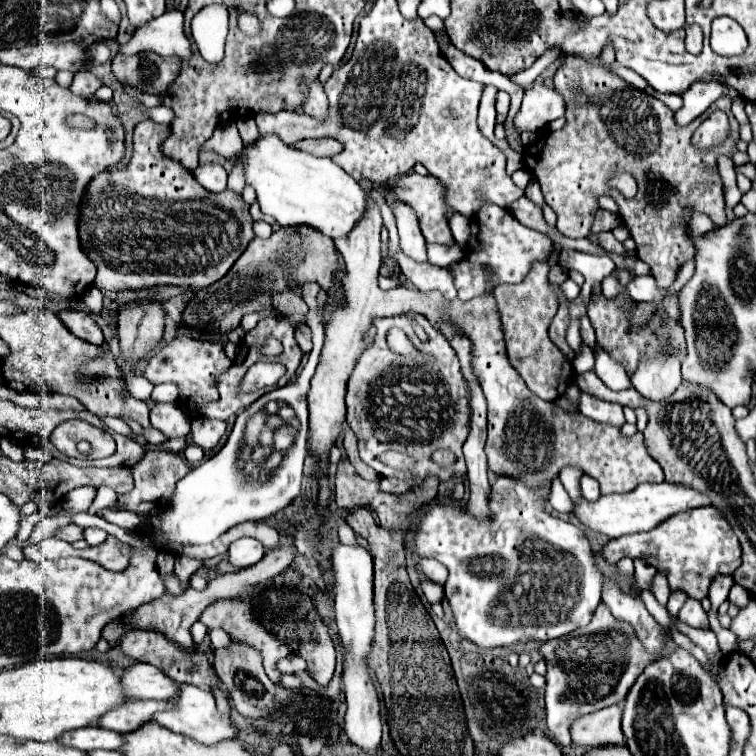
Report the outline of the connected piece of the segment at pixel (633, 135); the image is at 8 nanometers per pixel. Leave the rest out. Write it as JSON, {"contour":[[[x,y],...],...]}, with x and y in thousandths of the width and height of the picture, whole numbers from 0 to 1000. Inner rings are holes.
{"contour":[[[746,74],[743,87],[733,98],[735,106],[735,119],[751,132],[751,159],[743,172],[729,173],[709,185],[698,196],[698,204],[693,204],[696,222],[709,233],[709,238],[717,246],[720,265],[733,275],[738,283],[738,296],[735,302],[754,315],[770,315],[778,312],[783,291],[791,272],[794,259],[810,259],[817,272],[820,272],[820,288],[828,294],[833,302],[833,312],[841,317],[841,336],[849,347],[854,347],[862,354],[862,365],[868,368],[873,381],[881,381],[889,376],[889,368],[894,360],[902,354],[905,347],[910,347],[918,336],[913,333],[913,323],[907,315],[907,302],[902,294],[902,280],[905,275],[915,272],[921,280],[937,283],[944,294],[960,294],[958,283],[958,254],[952,257],[952,230],[950,230],[950,217],[947,209],[952,204],[963,204],[974,198],[976,188],[976,172],[979,164],[974,161],[971,151],[967,148],[968,134],[963,130],[950,130],[931,151],[926,151],[918,161],[910,167],[897,167],[892,161],[892,148],[865,127],[833,114],[828,106],[823,106],[817,98],[812,98],[804,87],[788,87],[775,82],[767,74]],[[947,146],[958,146],[963,152],[966,175],[958,189],[939,198],[921,198],[913,190],[913,183],[918,172]],[[810,222],[817,222],[823,228],[831,228],[839,233],[844,243],[844,254],[839,262],[825,262],[817,251],[804,246],[804,235]]]}

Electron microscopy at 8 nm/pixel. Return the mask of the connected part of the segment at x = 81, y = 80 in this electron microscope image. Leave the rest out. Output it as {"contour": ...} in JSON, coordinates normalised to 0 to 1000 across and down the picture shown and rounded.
{"contour":[[[103,95],[93,111],[93,122],[106,130],[122,130],[135,108],[122,95]]]}

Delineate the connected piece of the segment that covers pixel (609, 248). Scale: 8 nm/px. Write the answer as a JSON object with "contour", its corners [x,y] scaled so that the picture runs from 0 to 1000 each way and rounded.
{"contour":[[[796,307],[796,310],[791,310],[791,312],[794,312],[796,328],[799,328],[802,333],[815,333],[815,336],[820,336],[820,339],[833,339],[833,336],[825,331],[825,323],[817,320],[817,317],[810,312],[810,307]]]}

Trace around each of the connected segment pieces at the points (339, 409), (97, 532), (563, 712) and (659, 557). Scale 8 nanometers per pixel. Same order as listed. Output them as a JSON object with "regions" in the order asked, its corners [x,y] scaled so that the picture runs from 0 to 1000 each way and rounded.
{"regions":[[[[492,262],[487,265],[489,275],[484,275],[484,286],[479,286],[479,296],[468,299],[468,304],[460,312],[442,320],[444,331],[455,339],[458,347],[458,360],[452,365],[455,394],[437,413],[437,426],[431,423],[429,460],[423,466],[423,479],[418,484],[418,492],[410,503],[410,516],[405,521],[410,545],[407,590],[410,601],[423,616],[423,648],[418,677],[426,683],[426,688],[431,688],[437,677],[434,664],[439,656],[434,624],[429,622],[429,616],[434,616],[437,595],[444,587],[458,556],[458,505],[476,468],[484,463],[481,450],[495,423],[537,415],[558,415],[577,434],[585,434],[585,429],[601,429],[601,434],[606,434],[606,439],[622,450],[627,497],[632,500],[646,534],[646,622],[651,622],[656,630],[680,632],[701,646],[720,648],[730,640],[730,635],[746,616],[765,616],[775,630],[791,635],[796,656],[825,653],[839,648],[844,640],[878,635],[876,619],[868,614],[868,608],[862,608],[862,603],[852,593],[849,571],[841,571],[836,579],[828,579],[820,574],[820,566],[786,558],[767,545],[754,550],[743,545],[733,532],[722,532],[696,513],[690,497],[675,484],[651,381],[643,386],[643,392],[635,392],[622,399],[607,396],[587,399],[582,397],[582,386],[556,386],[550,381],[537,378],[513,386],[503,384],[497,366],[501,365],[505,351],[505,286]]],[[[114,698],[111,701],[111,714],[116,717],[116,722],[130,722],[140,714],[140,701],[132,701],[132,698]]],[[[799,799],[791,802],[775,831],[720,849],[712,862],[722,873],[722,955],[725,966],[733,971],[733,981],[746,989],[754,987],[754,960],[762,950],[825,929],[831,913],[857,876],[884,868],[892,860],[894,852],[886,844],[870,865],[854,862],[839,831],[831,823],[812,817]]],[[[937,669],[899,677],[860,704],[812,712],[799,725],[799,735],[804,743],[817,743],[825,735],[854,738],[860,746],[868,746],[868,751],[881,751],[889,780],[905,780],[910,788],[931,794],[950,759],[968,759],[979,749],[979,717],[958,680]]]]}

